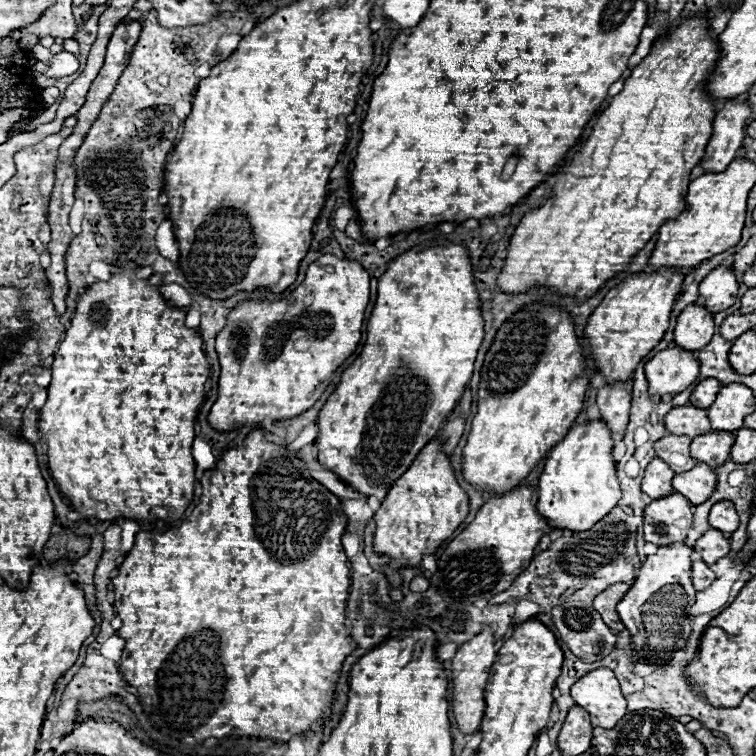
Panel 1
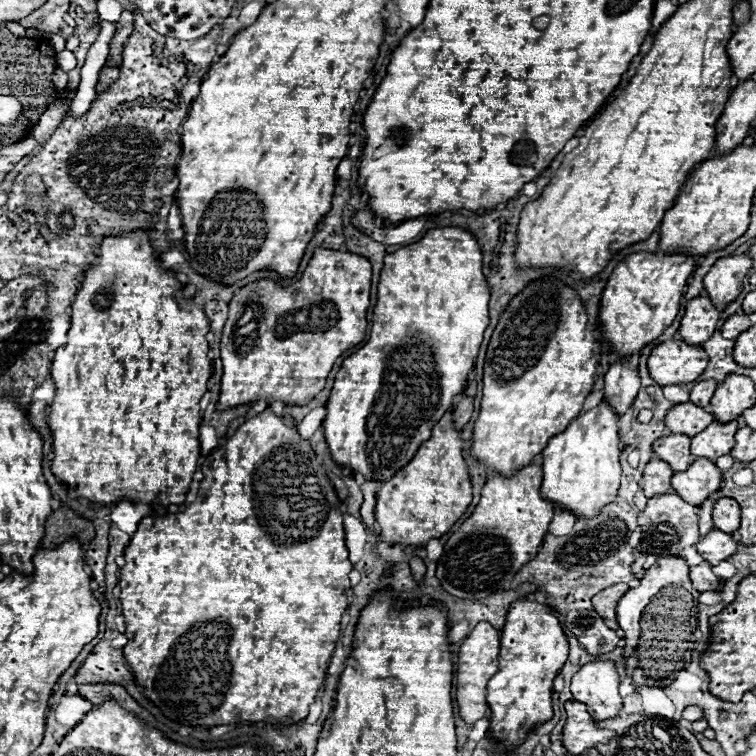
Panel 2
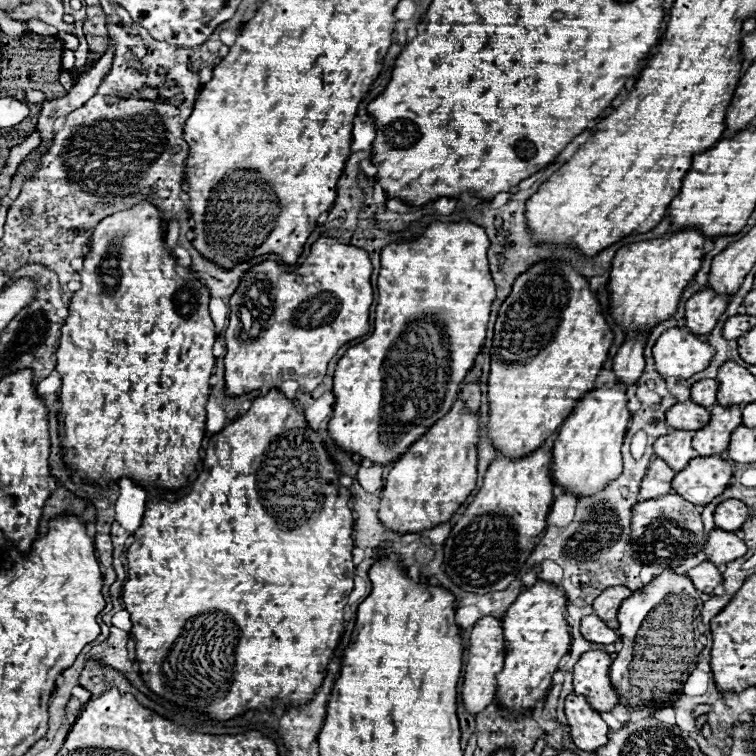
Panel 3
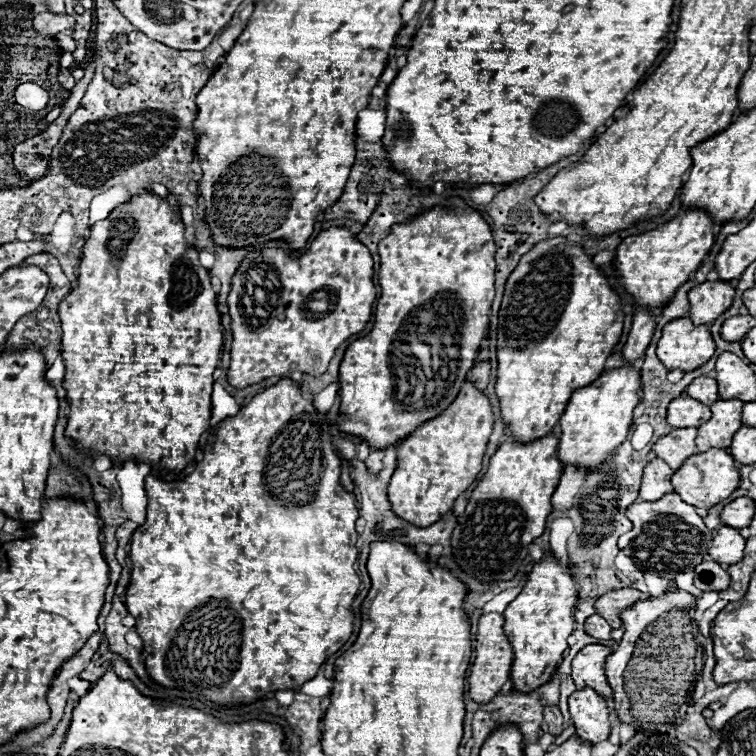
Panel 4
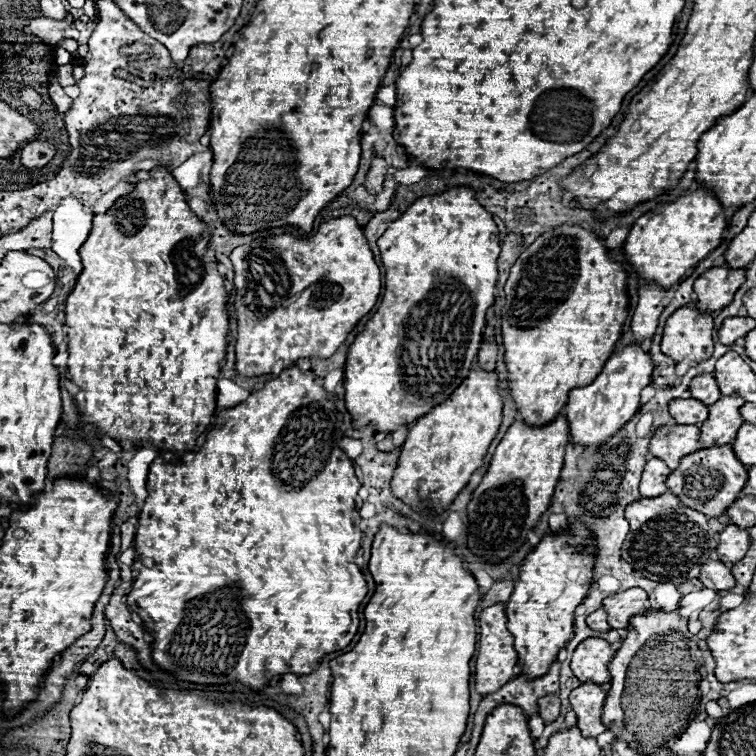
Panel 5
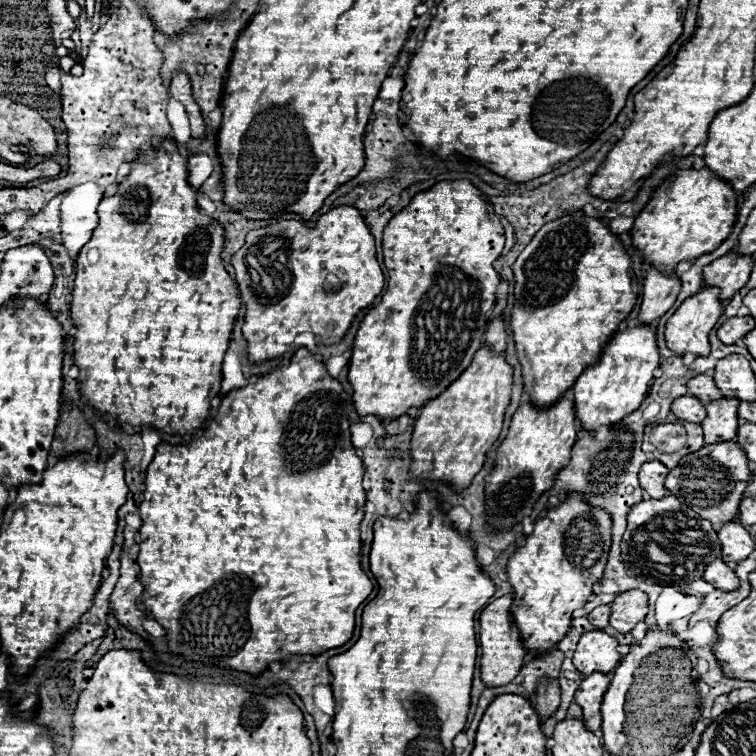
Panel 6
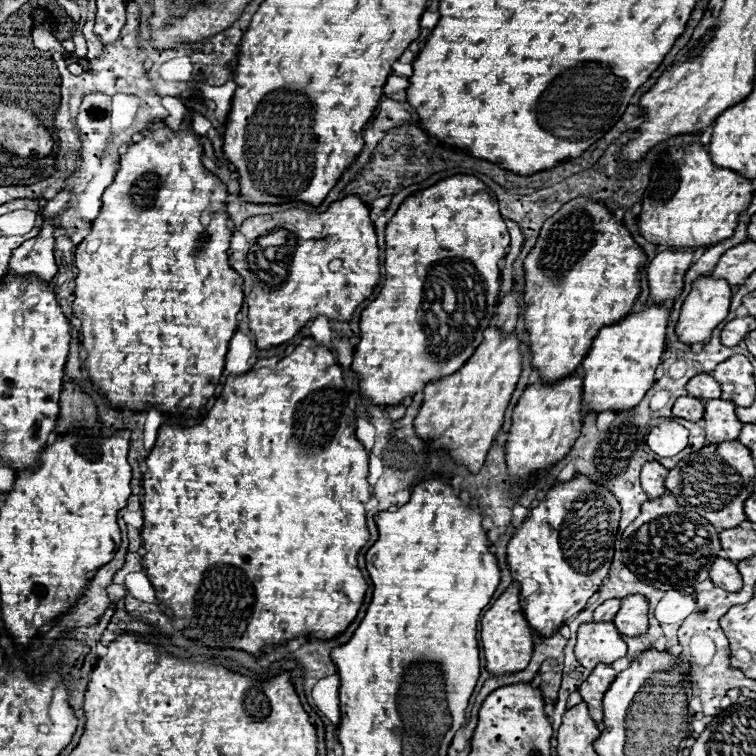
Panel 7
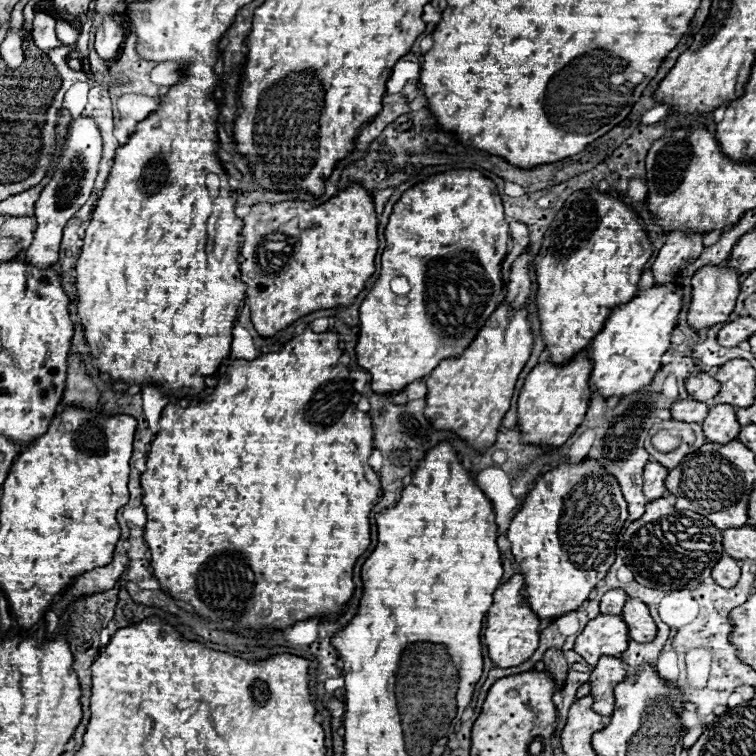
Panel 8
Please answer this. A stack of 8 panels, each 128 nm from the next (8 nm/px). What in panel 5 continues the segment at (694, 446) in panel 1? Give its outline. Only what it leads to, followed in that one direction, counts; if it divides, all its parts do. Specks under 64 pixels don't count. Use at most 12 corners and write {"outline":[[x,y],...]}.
{"outline":[[722,396],[700,428],[700,446],[726,446],[744,424],[740,396]]}

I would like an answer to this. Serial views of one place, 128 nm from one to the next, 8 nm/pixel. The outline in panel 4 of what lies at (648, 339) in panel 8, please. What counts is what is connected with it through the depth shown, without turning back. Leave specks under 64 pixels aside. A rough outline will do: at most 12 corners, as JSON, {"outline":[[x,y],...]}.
{"outline":[[622,366],[572,394],[558,458],[598,470],[640,402],[640,372]]}

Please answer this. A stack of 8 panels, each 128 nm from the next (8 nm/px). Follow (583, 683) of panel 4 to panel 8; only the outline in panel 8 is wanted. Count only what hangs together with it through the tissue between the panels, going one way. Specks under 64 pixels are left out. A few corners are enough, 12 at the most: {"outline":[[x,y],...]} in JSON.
{"outline":[[600,614],[578,634],[574,650],[596,666],[628,648],[620,616]]}

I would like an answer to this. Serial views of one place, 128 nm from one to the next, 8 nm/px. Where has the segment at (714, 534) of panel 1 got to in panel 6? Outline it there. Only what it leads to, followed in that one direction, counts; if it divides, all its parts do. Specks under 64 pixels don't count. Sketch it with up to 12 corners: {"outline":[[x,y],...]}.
{"outline":[[738,522],[718,530],[722,560],[740,562],[754,550],[750,532]]}

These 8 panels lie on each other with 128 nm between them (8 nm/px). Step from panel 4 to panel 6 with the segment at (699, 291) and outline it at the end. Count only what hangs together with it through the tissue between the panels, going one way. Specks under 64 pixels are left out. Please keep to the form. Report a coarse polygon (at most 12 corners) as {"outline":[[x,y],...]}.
{"outline":[[730,252],[704,268],[704,286],[730,300],[746,286],[754,256]]}

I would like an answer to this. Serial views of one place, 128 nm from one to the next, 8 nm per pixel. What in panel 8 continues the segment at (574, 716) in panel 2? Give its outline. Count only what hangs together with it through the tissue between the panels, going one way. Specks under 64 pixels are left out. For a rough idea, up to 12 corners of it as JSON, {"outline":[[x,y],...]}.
{"outline":[[600,658],[590,676],[594,712],[610,716],[614,686],[626,678],[620,658]]}

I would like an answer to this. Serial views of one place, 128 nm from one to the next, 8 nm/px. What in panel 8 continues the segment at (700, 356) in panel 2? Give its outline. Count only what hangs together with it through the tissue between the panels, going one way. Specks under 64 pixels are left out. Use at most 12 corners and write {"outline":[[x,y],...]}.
{"outline":[[704,266],[692,276],[688,326],[726,322],[740,274]]}

